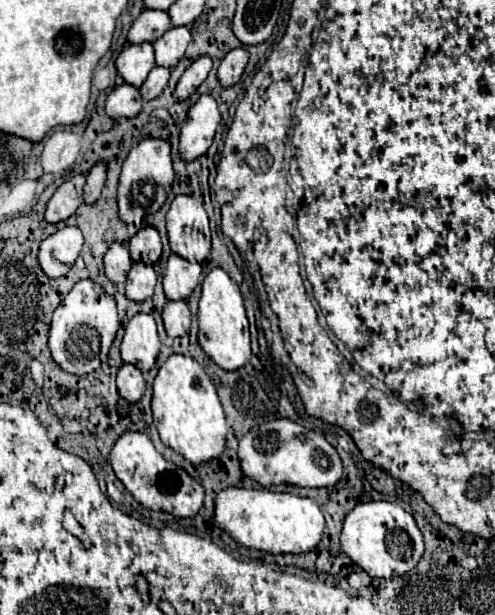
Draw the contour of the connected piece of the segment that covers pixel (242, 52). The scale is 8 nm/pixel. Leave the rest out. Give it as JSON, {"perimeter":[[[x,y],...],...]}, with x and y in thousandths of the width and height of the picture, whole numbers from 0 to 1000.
{"perimeter":[[[481,76],[481,80],[469,80],[448,96],[448,102],[440,109],[440,128],[444,128],[448,141],[469,141],[481,135],[485,122],[493,119],[493,112],[501,106],[501,93],[505,93],[505,86],[493,76]]]}

